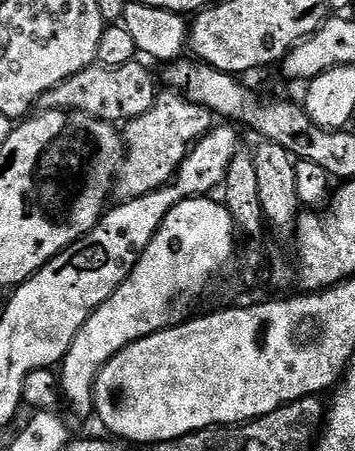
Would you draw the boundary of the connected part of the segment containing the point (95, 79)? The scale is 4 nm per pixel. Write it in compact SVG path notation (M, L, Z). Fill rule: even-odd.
M141 62L106 68L103 64L93 63L80 70L80 74L72 74L60 86L48 90L37 102L37 107L44 112L60 110L61 112L83 112L95 116L97 120L125 122L140 118L140 114L150 111L156 95L156 76L149 72Z

